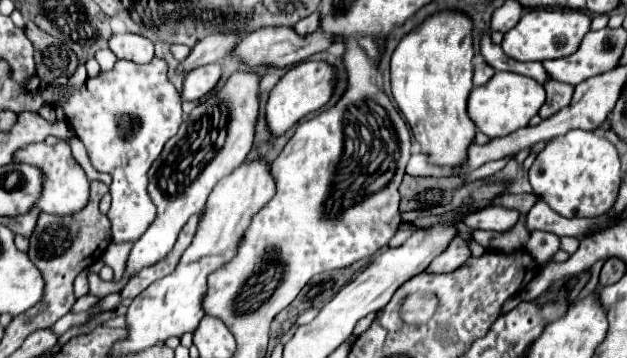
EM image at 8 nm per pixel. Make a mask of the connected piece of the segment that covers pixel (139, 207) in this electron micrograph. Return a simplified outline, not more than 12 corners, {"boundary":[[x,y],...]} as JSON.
{"boundary":[[116,61],[62,107],[112,177],[114,243],[156,217],[146,173],[184,121],[168,63]]}

